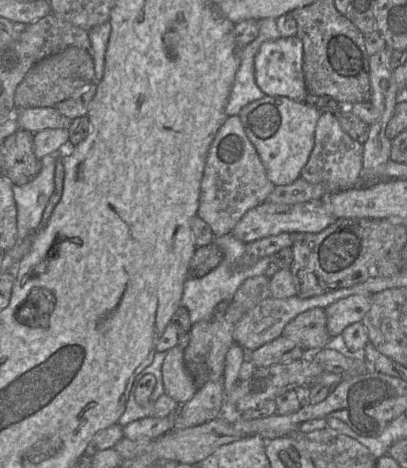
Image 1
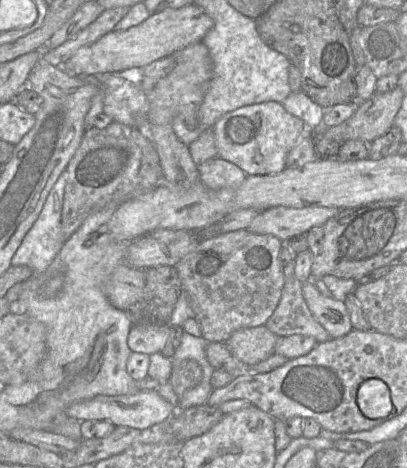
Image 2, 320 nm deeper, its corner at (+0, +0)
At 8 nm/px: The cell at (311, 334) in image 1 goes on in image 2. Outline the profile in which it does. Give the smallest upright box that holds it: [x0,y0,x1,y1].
[225,326,278,367]

